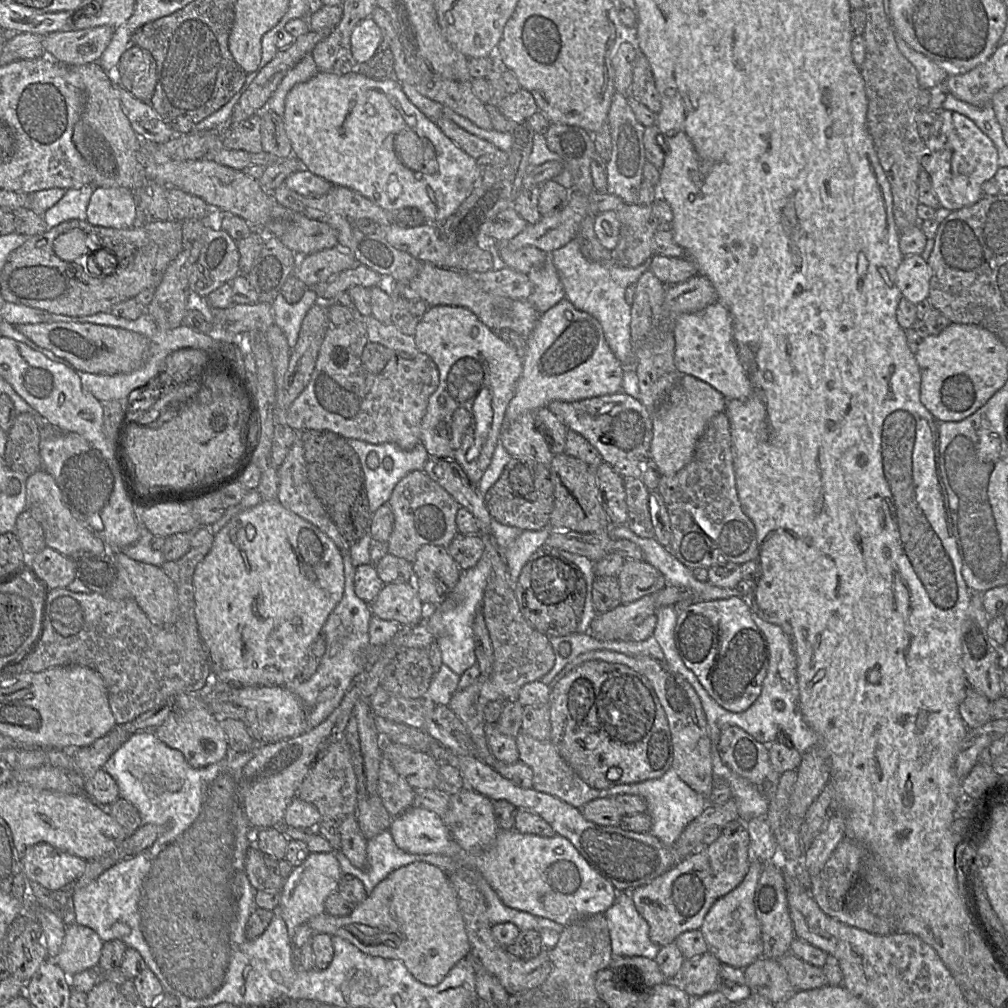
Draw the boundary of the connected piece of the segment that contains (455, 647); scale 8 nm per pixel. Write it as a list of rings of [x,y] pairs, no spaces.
[[[485,539],[485,550],[478,563],[462,570],[457,585],[438,607],[426,609],[425,623],[440,647],[442,662],[458,675],[476,663],[473,623],[491,575],[492,564],[487,554],[487,539]]]

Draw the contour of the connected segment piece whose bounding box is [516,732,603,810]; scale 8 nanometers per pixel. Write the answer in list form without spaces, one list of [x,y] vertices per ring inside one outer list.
[[[520,732],[516,737],[519,761],[525,763],[533,771],[533,789],[554,796],[565,803],[580,809],[592,800],[601,798],[603,792],[590,787],[560,756],[551,741],[539,741]]]

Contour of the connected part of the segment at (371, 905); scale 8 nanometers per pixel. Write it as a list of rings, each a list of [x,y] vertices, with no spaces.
[[[416,861],[391,872],[363,902],[355,906],[350,915],[335,917],[324,912],[312,917],[307,924],[314,933],[339,936],[370,956],[402,961],[416,980],[431,987],[440,984],[459,961],[470,955],[455,889],[442,870],[424,861]]]

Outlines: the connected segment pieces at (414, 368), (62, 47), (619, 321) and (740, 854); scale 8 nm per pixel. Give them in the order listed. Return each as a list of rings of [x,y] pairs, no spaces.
[[[358,315],[345,325],[330,326],[327,330],[308,384],[286,410],[286,424],[297,432],[306,430],[330,431],[346,439],[353,438],[372,444],[394,443],[404,450],[412,450],[420,444],[421,422],[427,409],[429,397],[435,392],[438,384],[439,371],[435,362],[428,355],[418,350],[413,336],[402,333],[392,323],[384,324],[380,322],[372,315]]]
[[[110,26],[52,32],[43,38],[44,55],[67,66],[97,62],[113,33]]]
[[[577,238],[550,254],[551,261],[558,271],[564,286],[566,298],[578,309],[589,313],[601,324],[606,341],[624,369],[635,370],[634,352],[631,341],[631,305],[625,301],[625,292],[630,285],[636,285],[639,278],[650,269],[651,259],[636,268],[622,265],[603,266],[587,260]]]
[[[740,818],[730,821],[721,828],[721,834],[712,844],[701,847],[694,854],[676,863],[662,876],[650,883],[630,891],[630,897],[636,910],[649,925],[650,940],[658,946],[663,947],[675,942],[686,931],[699,930],[713,904],[734,890],[748,873],[752,861],[749,844],[750,837],[746,822],[741,821]]]

